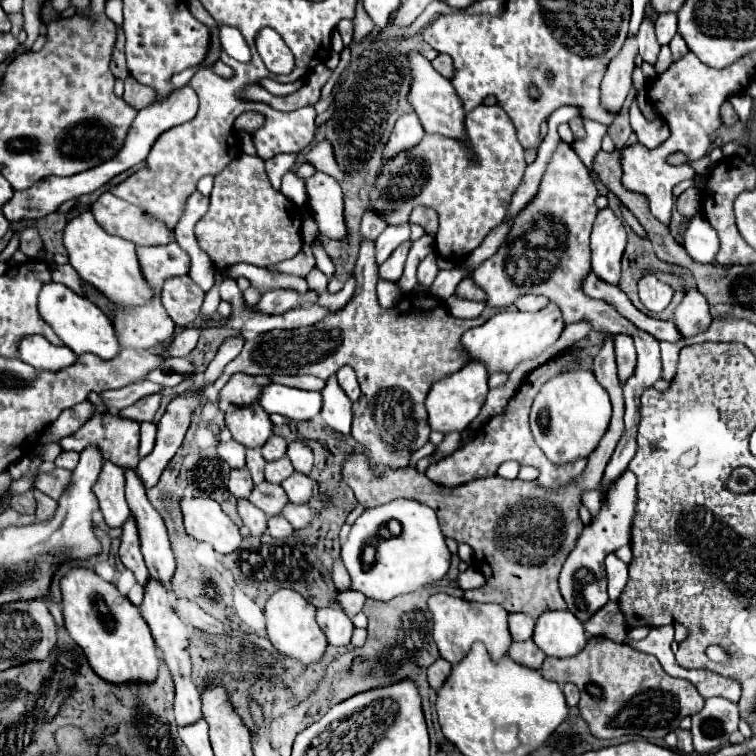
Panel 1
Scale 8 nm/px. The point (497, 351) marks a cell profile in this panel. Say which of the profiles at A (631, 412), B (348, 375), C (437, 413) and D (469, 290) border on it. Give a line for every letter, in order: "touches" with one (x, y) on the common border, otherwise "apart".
A: touches (560, 311)
B: apart
C: touches (482, 363)
D: apart

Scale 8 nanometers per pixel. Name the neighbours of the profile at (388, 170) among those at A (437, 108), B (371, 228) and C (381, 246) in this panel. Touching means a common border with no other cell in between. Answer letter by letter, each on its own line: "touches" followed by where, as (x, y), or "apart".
A: touches (453, 137)
B: touches (379, 215)
C: touches (398, 224)

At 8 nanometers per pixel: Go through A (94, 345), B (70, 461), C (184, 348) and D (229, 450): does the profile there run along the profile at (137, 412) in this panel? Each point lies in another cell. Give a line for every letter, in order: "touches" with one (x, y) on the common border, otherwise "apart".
A: apart
B: apart
C: apart
D: apart

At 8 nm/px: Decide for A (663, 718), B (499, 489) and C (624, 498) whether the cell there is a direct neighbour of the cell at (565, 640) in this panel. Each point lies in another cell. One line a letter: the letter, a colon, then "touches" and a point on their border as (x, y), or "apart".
A: touches (568, 656)
B: touches (549, 611)
C: touches (575, 615)

